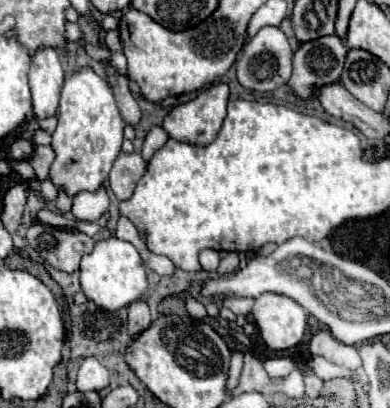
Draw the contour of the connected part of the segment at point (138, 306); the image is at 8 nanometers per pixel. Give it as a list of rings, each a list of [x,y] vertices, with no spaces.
[[[137,300],[129,306],[129,336],[135,338],[137,334],[141,334],[143,330],[147,330],[151,326],[151,318],[149,318],[149,306],[143,300]]]

